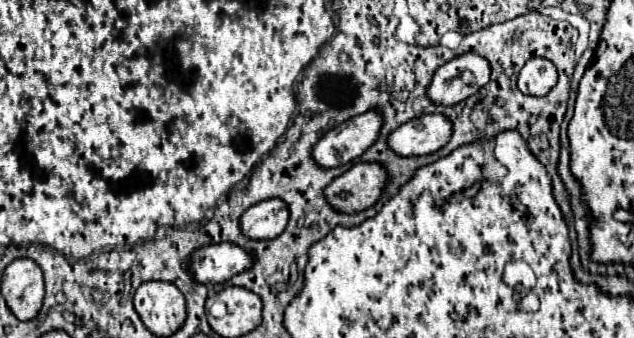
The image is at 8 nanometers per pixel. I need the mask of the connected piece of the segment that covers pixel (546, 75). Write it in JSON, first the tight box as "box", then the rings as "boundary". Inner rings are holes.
{"box":[519,58,557,96],"boundary":[[[531,58],[519,72],[519,90],[531,96],[545,96],[557,82],[555,64],[547,58]]]}

